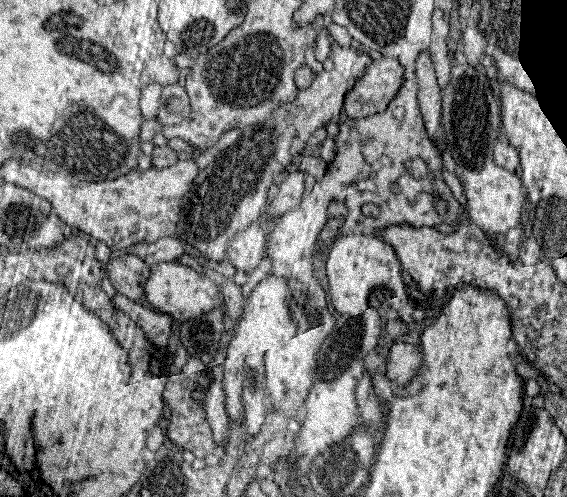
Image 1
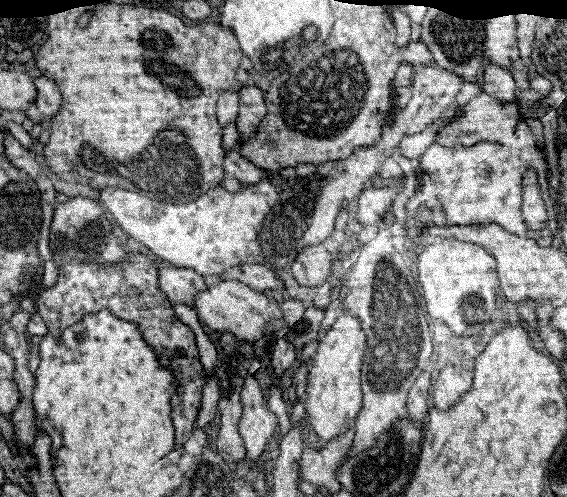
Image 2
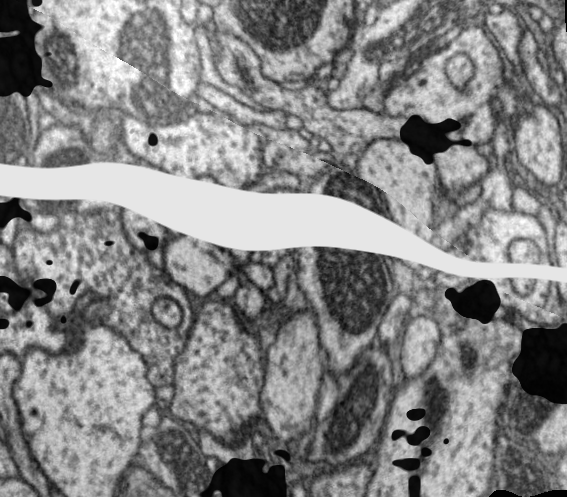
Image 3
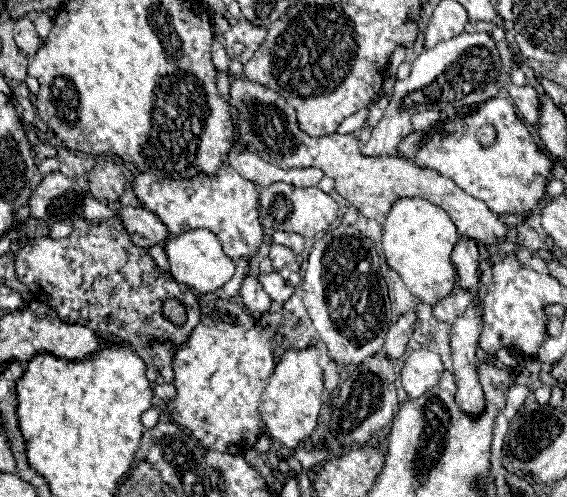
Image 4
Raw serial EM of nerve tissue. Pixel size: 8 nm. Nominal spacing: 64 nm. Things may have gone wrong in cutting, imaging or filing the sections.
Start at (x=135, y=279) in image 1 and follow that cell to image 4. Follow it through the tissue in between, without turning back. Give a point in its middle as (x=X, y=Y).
(x=145, y=226)

